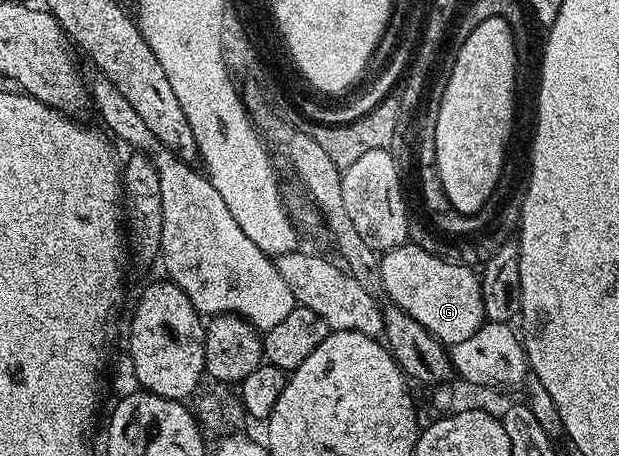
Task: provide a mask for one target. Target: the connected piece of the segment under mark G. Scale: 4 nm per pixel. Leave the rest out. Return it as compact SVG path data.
M412 243L388 250L381 257L381 282L385 288L384 296L392 304L407 311L407 315L411 315L415 323L421 323L435 340L452 347L475 335L487 321L481 279L460 260L444 261L433 252L432 248L424 249Z

